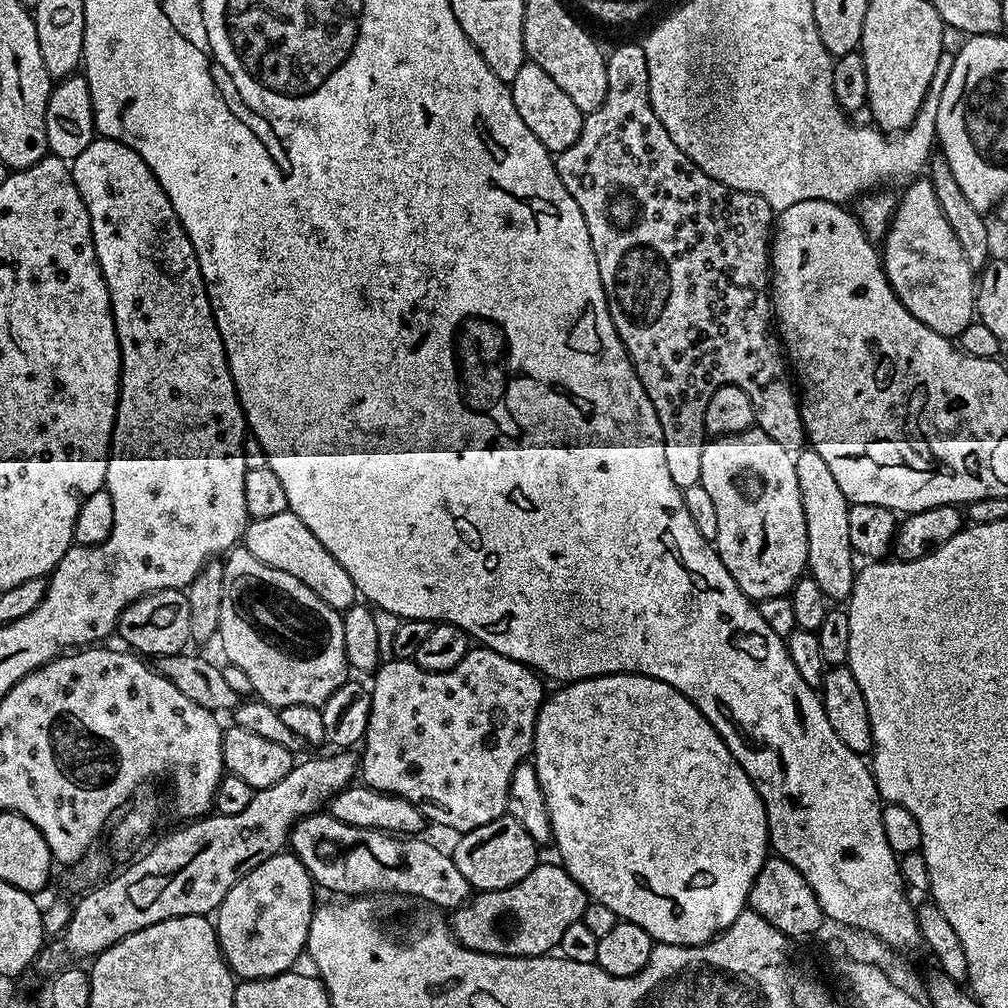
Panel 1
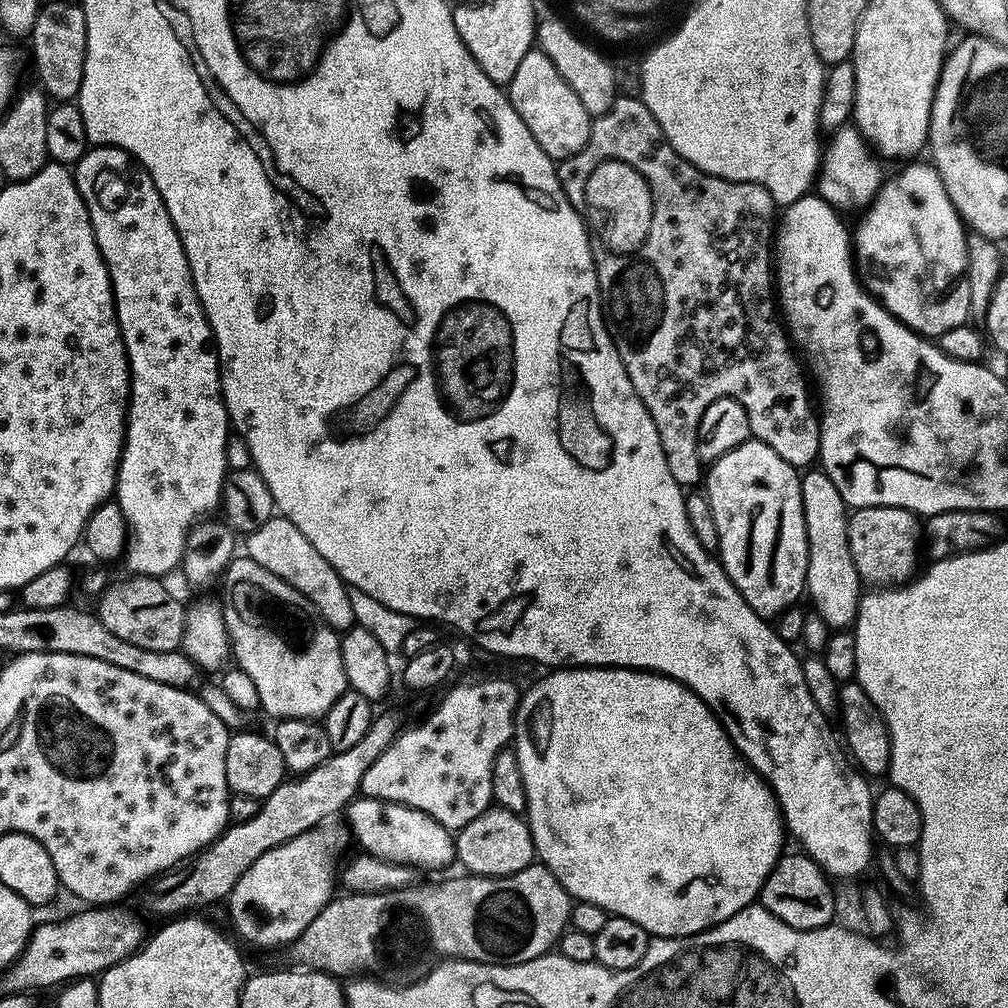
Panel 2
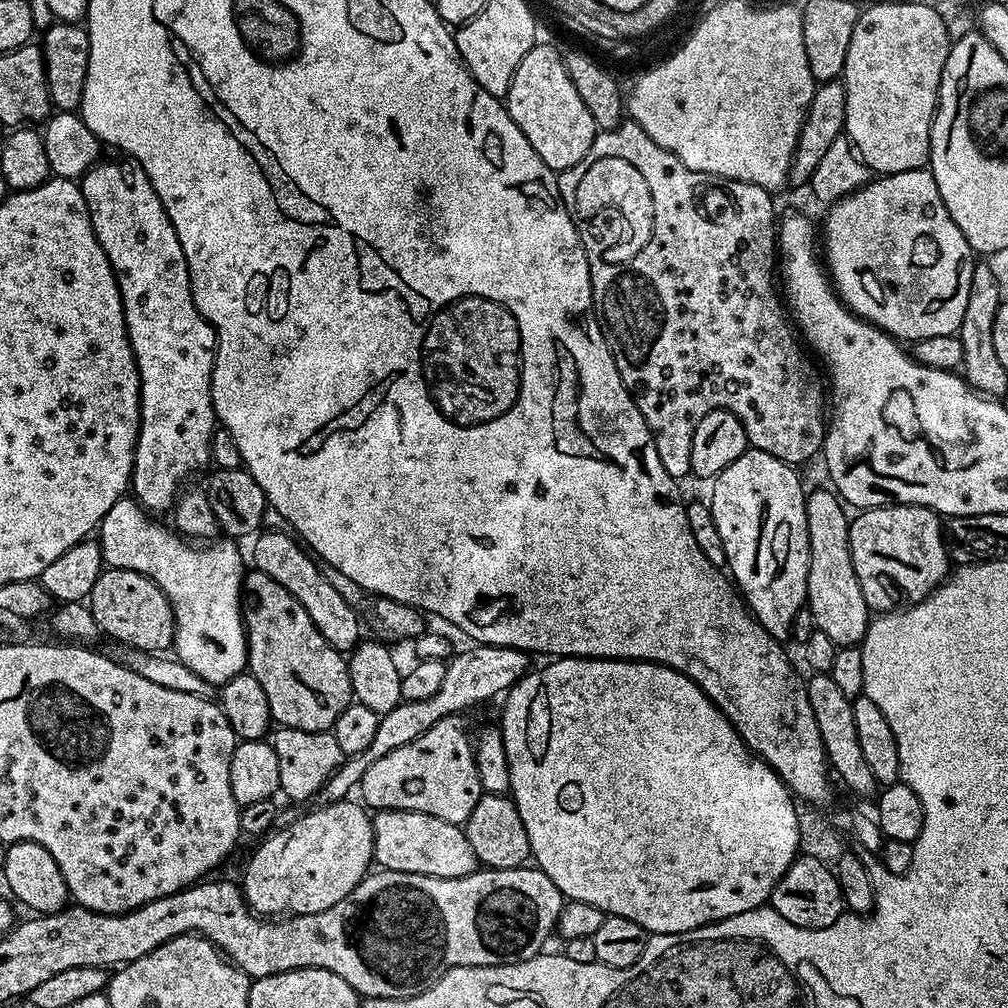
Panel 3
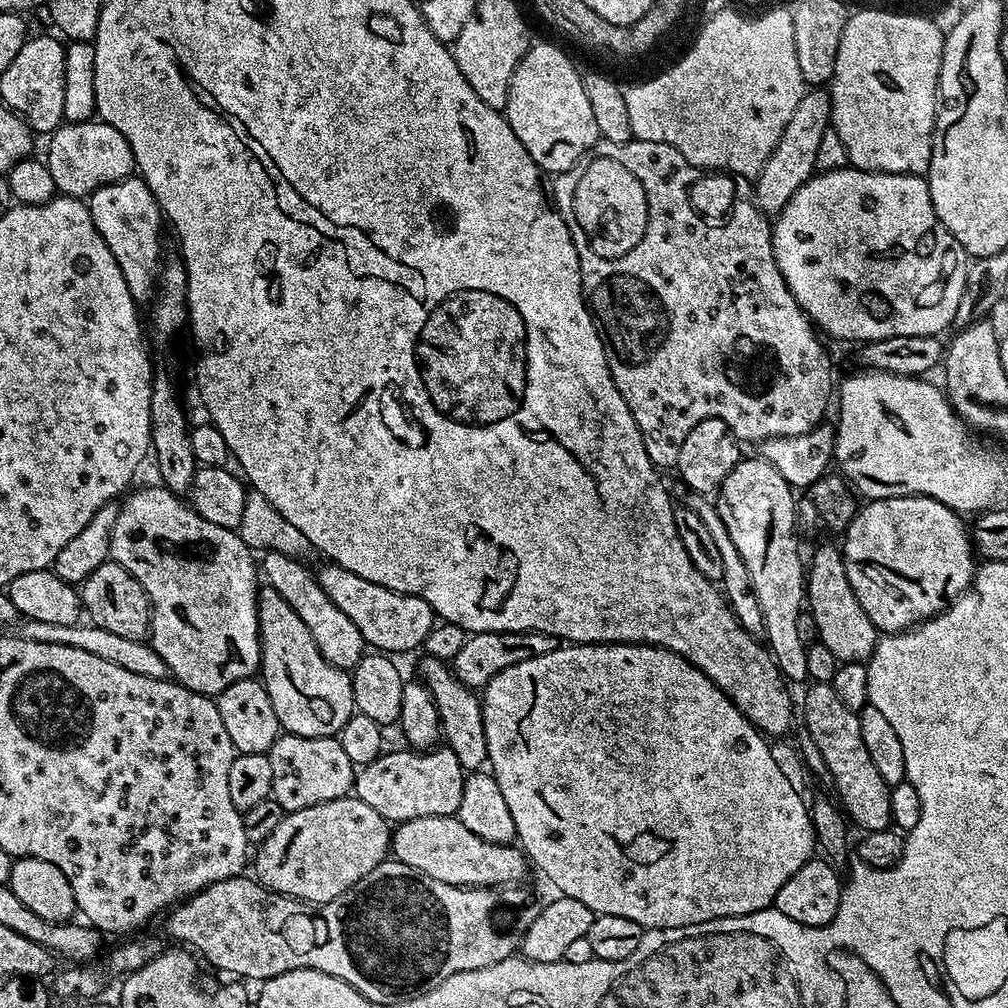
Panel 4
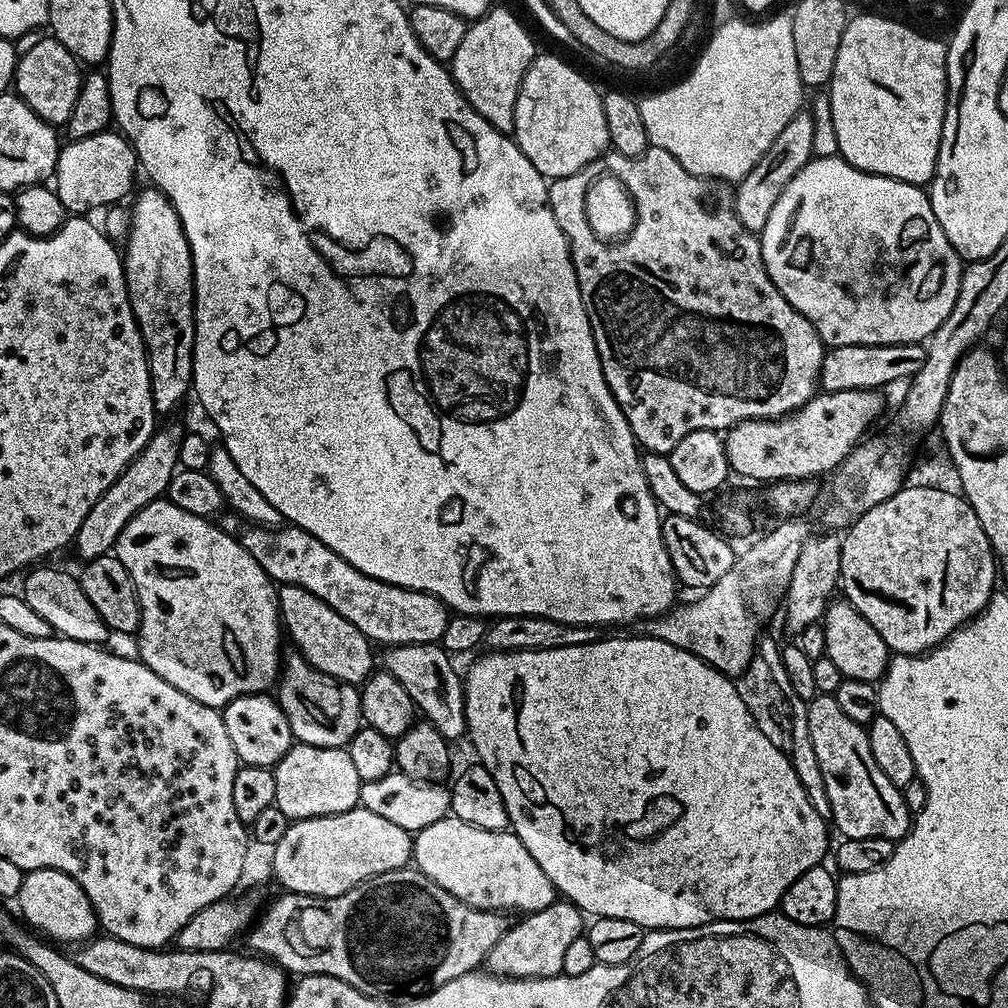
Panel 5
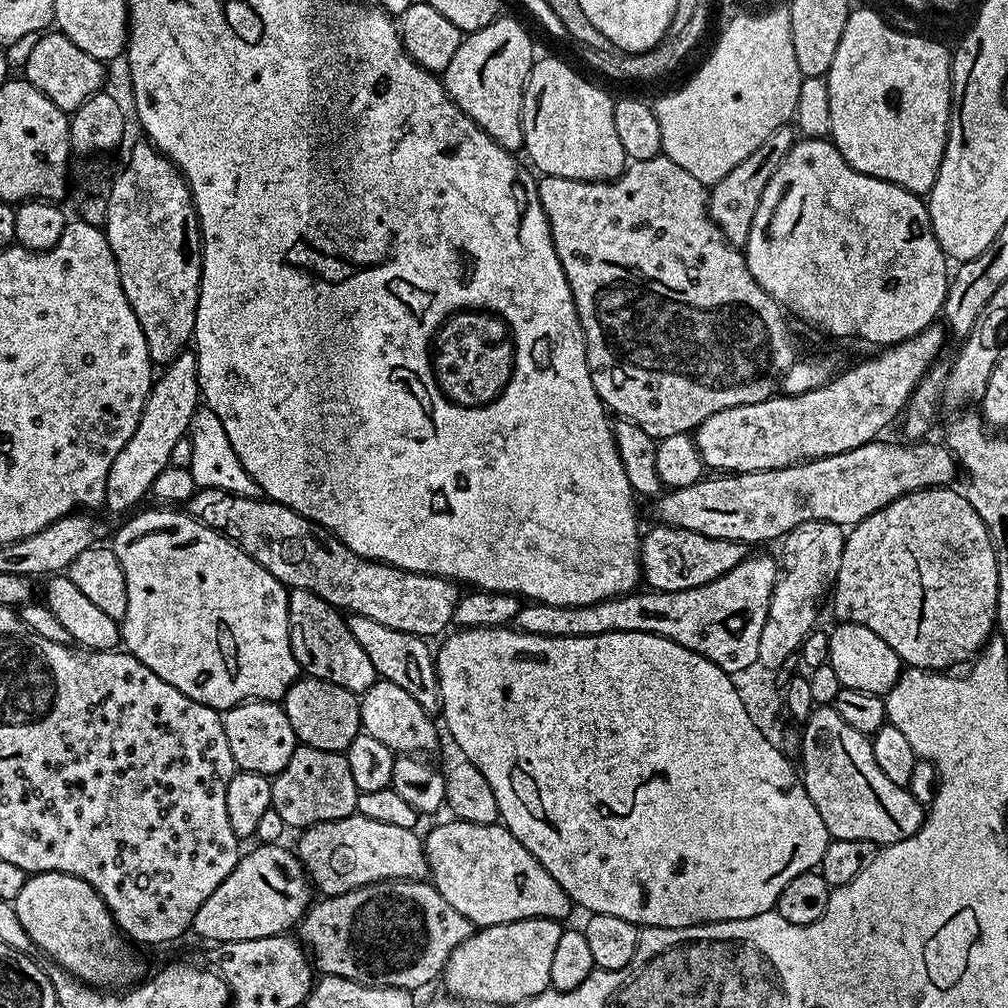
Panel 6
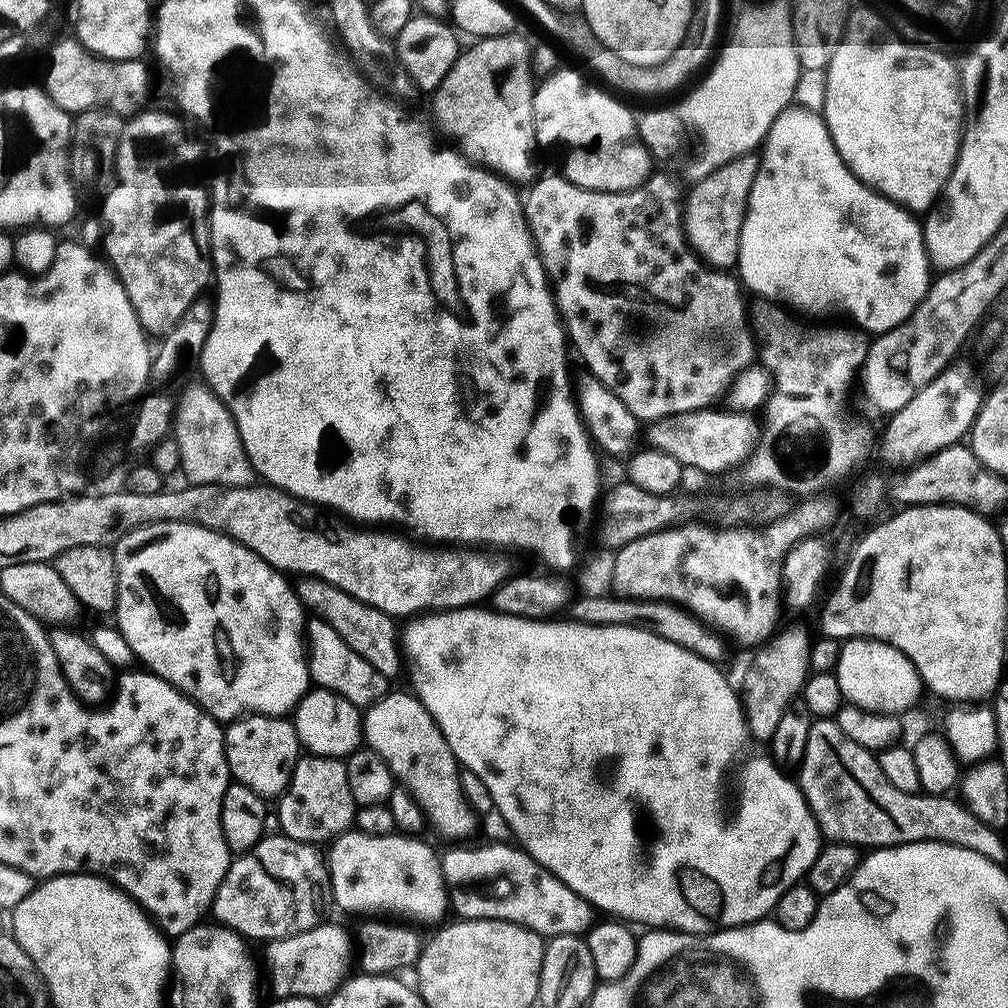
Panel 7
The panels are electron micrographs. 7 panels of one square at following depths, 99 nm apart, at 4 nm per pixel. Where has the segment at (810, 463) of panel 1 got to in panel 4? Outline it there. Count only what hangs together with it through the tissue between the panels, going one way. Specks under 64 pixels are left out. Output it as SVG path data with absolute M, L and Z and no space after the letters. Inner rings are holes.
M832 544L822 545L813 554L812 560L810 556L810 563L807 565L806 572L806 604L816 623L816 635L819 643L824 644L826 650L830 650L830 654L834 654L836 659L841 662L867 661L873 650L876 649L878 629L870 622L866 610L862 610L862 606L858 602L858 598L846 578L843 551L837 545L836 548Z

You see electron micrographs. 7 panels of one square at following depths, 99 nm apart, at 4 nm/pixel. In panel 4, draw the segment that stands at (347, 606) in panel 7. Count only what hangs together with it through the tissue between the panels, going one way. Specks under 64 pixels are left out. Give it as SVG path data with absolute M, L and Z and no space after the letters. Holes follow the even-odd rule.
M425 655L423 659L418 679L428 687L438 706L440 731L447 747L458 754L460 765L469 773L481 771L489 763L488 743L484 729L484 705L481 697L473 689L467 688L445 661L429 655Z

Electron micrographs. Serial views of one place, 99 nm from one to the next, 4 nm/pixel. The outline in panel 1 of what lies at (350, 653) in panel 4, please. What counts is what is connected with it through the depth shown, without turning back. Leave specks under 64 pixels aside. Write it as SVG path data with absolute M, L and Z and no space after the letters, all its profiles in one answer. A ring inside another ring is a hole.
M292 512L273 514L271 518L249 519L248 529L244 531L242 537L242 547L258 562L266 566L274 566L274 570L283 570L286 574L291 574L302 582L302 586L310 586L326 606L330 606L341 614L348 611L353 604L357 603L358 593L354 586L354 578L346 574L346 569L338 563L338 558L306 530L306 522L298 518Z

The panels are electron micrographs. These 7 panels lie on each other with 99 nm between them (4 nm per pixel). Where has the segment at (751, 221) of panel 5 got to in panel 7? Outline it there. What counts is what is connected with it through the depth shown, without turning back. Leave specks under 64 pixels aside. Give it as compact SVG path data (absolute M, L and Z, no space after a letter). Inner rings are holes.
M759 155L739 156L726 162L726 166L714 170L714 174L695 181L691 185L692 189L687 189L684 202L684 234L692 245L693 252L713 267L728 270L736 264L742 222L759 165Z

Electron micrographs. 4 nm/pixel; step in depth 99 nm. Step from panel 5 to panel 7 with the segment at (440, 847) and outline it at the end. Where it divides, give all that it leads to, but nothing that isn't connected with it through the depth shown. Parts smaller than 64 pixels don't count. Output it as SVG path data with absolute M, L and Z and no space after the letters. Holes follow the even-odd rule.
M515 843L509 844L476 844L473 848L452 848L448 853L440 856L440 869L444 875L444 883L448 886L448 899L450 901L451 911L461 920L505 920L511 924L521 924L523 928L534 930L539 936L551 938L553 936L584 936L588 929L594 923L594 909L592 904L586 898L582 898L570 886L563 884L552 872L547 872L540 863L532 856L528 855L523 848Z

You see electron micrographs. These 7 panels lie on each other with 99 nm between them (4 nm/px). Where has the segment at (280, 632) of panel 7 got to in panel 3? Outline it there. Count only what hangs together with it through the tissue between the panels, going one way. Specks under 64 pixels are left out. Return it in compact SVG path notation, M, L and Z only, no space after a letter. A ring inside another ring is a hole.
M135 499L114 502L98 529L104 563L110 568L125 568L148 576L164 591L176 623L172 639L176 659L190 666L198 678L222 686L245 671L248 662L248 637L244 635L244 614L240 610L240 587L246 567L236 549L237 541L216 538L195 548L195 543L156 520L159 519L149 515Z

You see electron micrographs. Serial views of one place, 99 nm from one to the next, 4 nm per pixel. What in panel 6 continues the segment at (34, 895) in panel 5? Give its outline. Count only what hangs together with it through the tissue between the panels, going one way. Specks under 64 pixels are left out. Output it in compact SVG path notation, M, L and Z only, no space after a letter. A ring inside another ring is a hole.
M37 872L25 879L14 903L18 922L30 934L33 945L85 985L116 986L119 980L139 974L140 964L132 953L133 945L122 938L112 911L90 882L65 872Z

